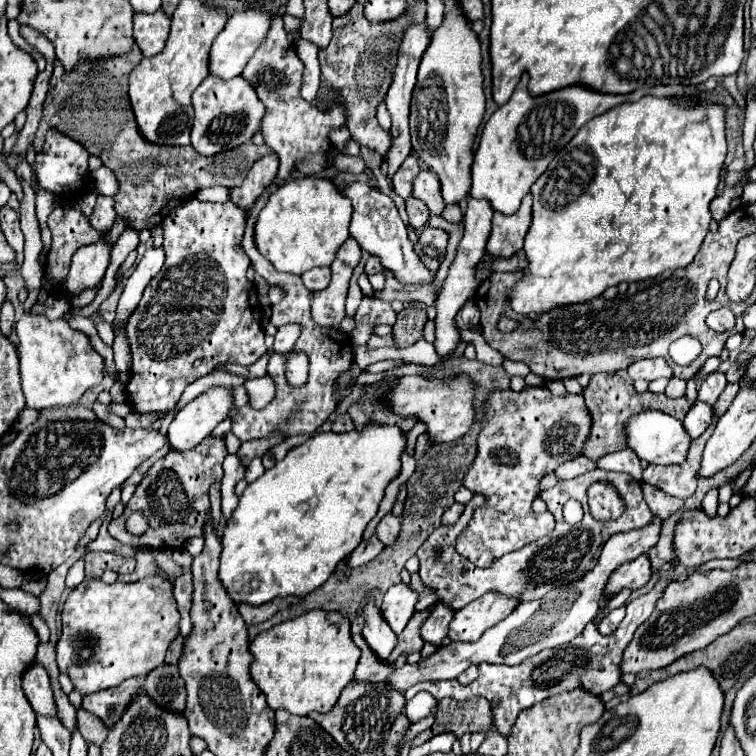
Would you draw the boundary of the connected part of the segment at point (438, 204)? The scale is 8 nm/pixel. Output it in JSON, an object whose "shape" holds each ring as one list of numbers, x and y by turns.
{"shape":[[424,169,418,173,418,177,414,181,414,193,412,195,422,199,428,205,430,213,434,213,438,217,442,215,446,203,440,195,440,179,436,179,436,175,432,175,432,171]]}

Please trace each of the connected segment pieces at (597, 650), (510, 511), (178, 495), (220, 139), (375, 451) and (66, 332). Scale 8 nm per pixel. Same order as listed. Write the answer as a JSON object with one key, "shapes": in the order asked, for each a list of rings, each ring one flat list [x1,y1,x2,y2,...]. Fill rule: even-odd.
{"shapes":[[[660,579,650,593,646,593,646,595,642,595,638,599,632,599,626,605,628,611,626,611,624,621,608,637,600,635,600,631,594,627,594,623,588,623,586,629,582,631,582,635,576,637,570,645,556,647,556,649,544,649,538,655,534,655,534,657,530,657,524,663,514,665,514,667,500,667,500,675,494,675,494,665,483,662,478,665,478,679,474,683,470,683,470,685,462,685,456,679,424,681,424,683,418,683,418,685,410,687,406,691,406,699,410,699,420,689,426,689,436,699,444,699,444,697,470,699,470,697,482,695,492,705,494,725,507,738,520,709,528,709,528,707,532,707,534,703,538,703,542,699,548,699,548,697,552,697,556,693,570,691,570,689,576,689,576,687,586,687,588,691,592,691,596,695,602,695,604,691,612,689,624,675,620,671,620,659,622,659,624,647,632,641,632,635,638,629,638,625,642,625,650,617,658,597,660,597,660,591,666,585,668,585,668,579],[496,701,498,701,498,705,496,705]],[[524,387,520,393,508,389,508,391,496,391,488,399,488,413,484,415,484,425,478,435,478,457,468,469,466,477,472,479,472,487,476,493,486,497,486,505,475,511,468,527,458,537,456,551,470,559,478,567,490,567,500,555,518,551,520,547,526,547,534,543,536,539,542,539,548,535,548,531,554,531,554,516,549,512,534,513,532,501,540,491,540,479,548,473,552,473,558,465,578,457,584,449,584,443,592,429,592,415,584,403,582,395,564,395,554,397,546,387]],[[206,437,192,451,168,451,158,459,138,483,130,503,122,517,110,521,108,531,124,545,142,545,152,549,182,549,188,539,202,537,210,519,210,487,224,477,222,461,226,449,222,437],[132,513,144,513,148,517,148,529,144,535,132,535,126,529,126,521]],[[210,75,192,95,192,105,196,113,192,127,192,147,200,155,216,155,252,141,254,133,260,131,260,121,264,119,264,103,260,103,256,87,246,83,242,75,228,81]],[[376,423,364,427,364,431,316,433,250,483,222,535,220,581,232,601,262,605,274,597,304,597,320,587,334,573,336,563,346,559,362,541,362,533,376,515,388,483,400,475,406,441,408,435,398,425,376,427]],[[42,313,24,315,16,321,20,339,18,357,22,373,22,391,26,405,40,411,52,407,70,407,80,401,84,391,96,387,104,379,104,359,96,353,90,339,68,325,66,319,48,319]]]}

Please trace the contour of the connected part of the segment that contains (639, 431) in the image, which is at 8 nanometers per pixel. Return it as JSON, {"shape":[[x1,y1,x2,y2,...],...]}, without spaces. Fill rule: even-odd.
{"shape":[[644,411,626,423,626,435,628,435,628,447,636,451,640,459,646,459,648,463,658,465,680,465,684,463,688,455,688,447,692,443,692,437,686,435,682,421,672,419,672,415,664,415,662,411]]}

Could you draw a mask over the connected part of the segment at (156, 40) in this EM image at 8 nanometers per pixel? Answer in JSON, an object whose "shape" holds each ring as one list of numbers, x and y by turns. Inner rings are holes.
{"shape":[[162,9,156,13,134,15,134,41,142,49,144,57,152,57,164,49,170,33,170,23,170,17]]}

